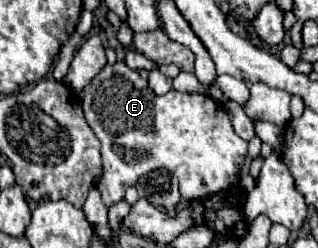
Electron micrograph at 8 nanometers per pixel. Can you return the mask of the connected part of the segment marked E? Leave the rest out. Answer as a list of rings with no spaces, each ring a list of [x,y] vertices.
[[[123,61],[105,65],[77,95],[87,123],[101,141],[103,171],[97,187],[107,207],[121,201],[125,189],[135,185],[141,175],[159,167],[167,167],[177,175],[181,197],[187,201],[209,197],[239,181],[239,171],[247,157],[247,141],[233,131],[225,107],[209,95],[171,89],[159,97]]]

